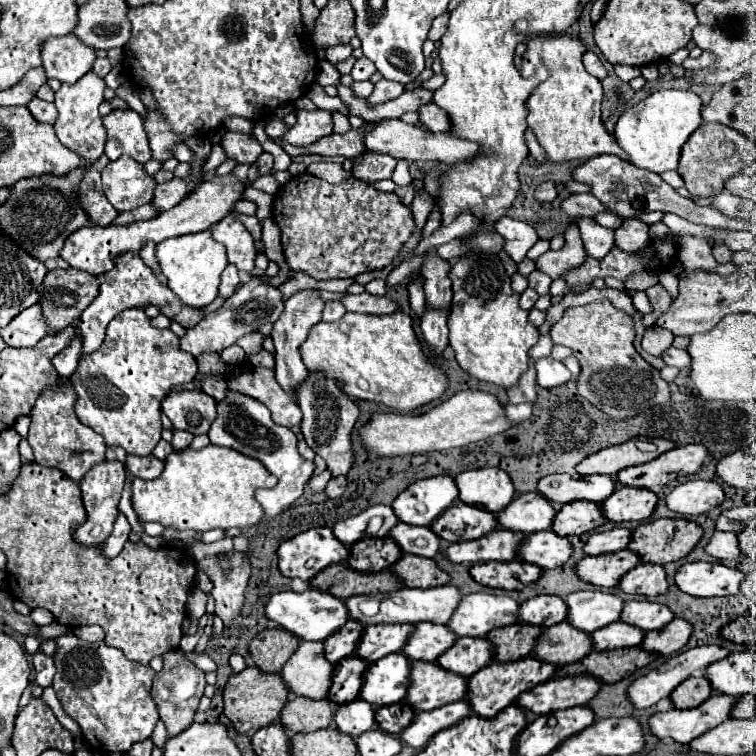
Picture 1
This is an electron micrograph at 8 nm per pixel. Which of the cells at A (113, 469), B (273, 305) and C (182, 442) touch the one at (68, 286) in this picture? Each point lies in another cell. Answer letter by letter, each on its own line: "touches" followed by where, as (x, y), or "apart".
A: apart
B: apart
C: apart

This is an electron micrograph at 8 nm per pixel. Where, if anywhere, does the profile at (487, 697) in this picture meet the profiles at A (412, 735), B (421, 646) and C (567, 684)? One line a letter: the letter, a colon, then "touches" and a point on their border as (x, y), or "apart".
A: touches (469, 705)
B: apart
C: touches (533, 687)

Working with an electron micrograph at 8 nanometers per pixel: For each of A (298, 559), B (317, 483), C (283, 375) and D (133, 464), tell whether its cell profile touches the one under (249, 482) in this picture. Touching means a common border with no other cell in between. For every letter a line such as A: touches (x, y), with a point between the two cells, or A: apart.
A: apart
B: apart
C: apart
D: touches (154, 478)

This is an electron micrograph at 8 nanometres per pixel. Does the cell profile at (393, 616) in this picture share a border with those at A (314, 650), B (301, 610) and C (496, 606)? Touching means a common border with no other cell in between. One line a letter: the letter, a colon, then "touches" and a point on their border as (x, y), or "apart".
A: apart
B: touches (346, 609)
C: touches (453, 610)

